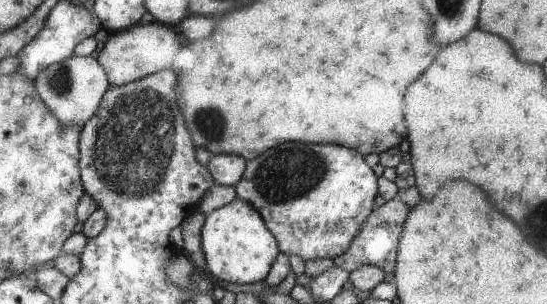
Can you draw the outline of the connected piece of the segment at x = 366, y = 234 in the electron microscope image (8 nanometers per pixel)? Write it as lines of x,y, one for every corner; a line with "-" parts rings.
399,196
386,201
385,204
376,208
364,224
363,230
360,231
355,241
351,243
351,249
346,254
334,259
334,265
343,267
350,273
360,266
376,266
385,271
386,282
394,281
399,243
403,238
403,229
406,219
410,215
410,209

